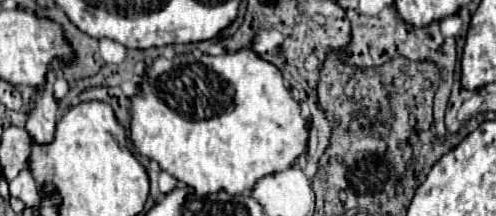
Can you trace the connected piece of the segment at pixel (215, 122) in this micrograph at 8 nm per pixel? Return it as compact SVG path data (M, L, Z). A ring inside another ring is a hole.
M188 46L184 50L186 52L182 52L182 54L174 54L174 58L160 56L154 62L150 62L148 68L146 68L144 82L142 82L142 96L132 96L130 98L130 102L132 102L132 128L130 128L130 138L132 138L134 146L136 146L136 150L142 156L148 156L150 160L156 160L162 170L166 170L168 174L172 174L174 178L178 178L186 186L194 188L196 194L216 194L220 190L224 190L224 192L228 192L232 196L234 194L244 194L244 192L254 190L254 186L256 186L258 180L262 180L262 178L266 178L270 174L276 174L276 172L282 172L282 170L294 166L294 160L298 160L306 152L306 148L308 148L310 124L302 116L300 104L292 98L290 88L284 84L284 78L280 74L280 70L274 64L258 58L252 50L240 50L240 52L234 52L234 54L228 52L224 56L206 56L206 54L198 52L192 46Z

